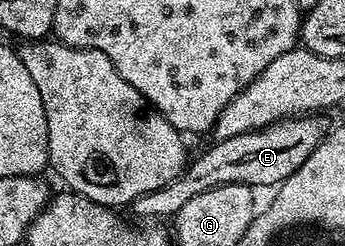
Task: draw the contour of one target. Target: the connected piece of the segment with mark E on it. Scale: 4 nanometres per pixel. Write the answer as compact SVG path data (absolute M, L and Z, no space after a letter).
M322 117L282 118L279 122L272 122L264 130L212 141L212 146L204 154L199 154L196 158L194 155L183 167L183 171L169 184L165 184L165 188L157 188L157 192L147 193L135 199L131 210L143 217L140 218L143 220L167 220L178 214L181 208L185 208L185 204L189 204L193 196L201 196L201 192L218 186L241 184L252 188L278 187L290 174L297 172L301 164L305 164L307 157L323 141L325 129L323 130L323 122L319 118Z

